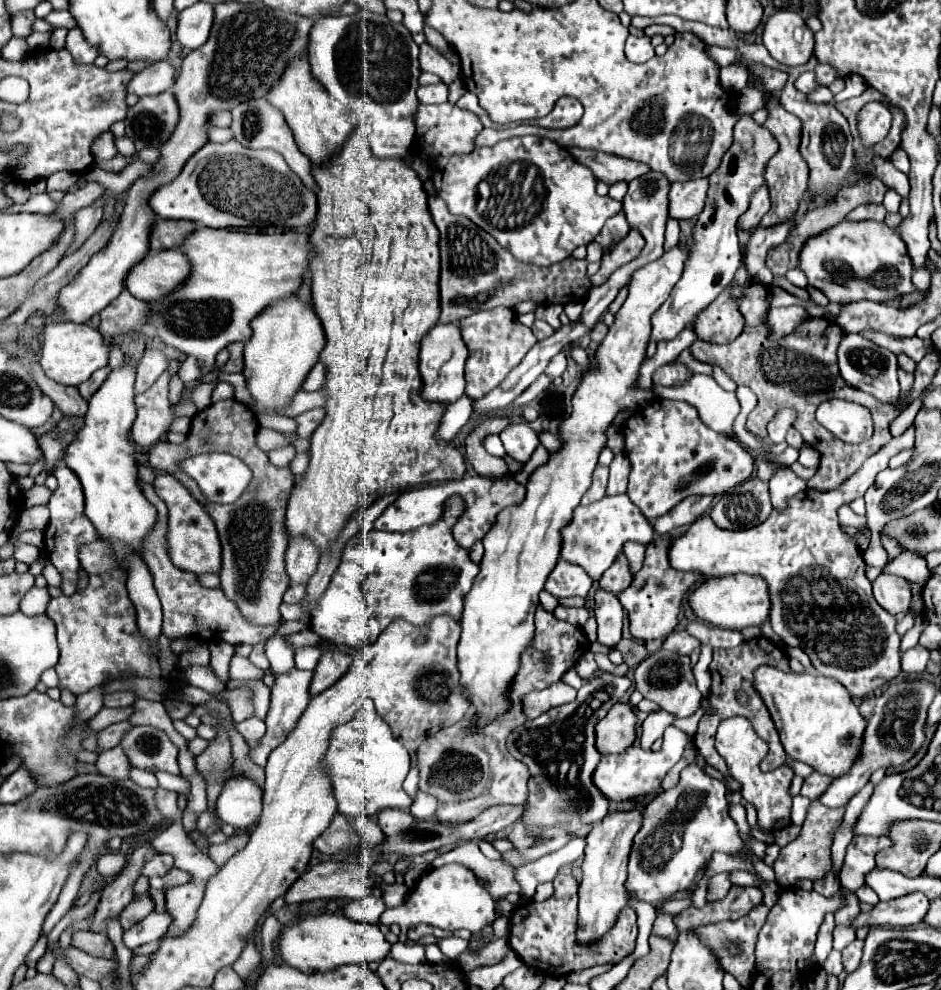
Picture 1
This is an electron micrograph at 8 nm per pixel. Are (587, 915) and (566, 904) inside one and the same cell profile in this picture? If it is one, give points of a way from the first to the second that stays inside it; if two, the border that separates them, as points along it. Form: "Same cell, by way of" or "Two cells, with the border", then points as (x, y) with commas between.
Two cells, with the border (579, 884), (578, 922), (577, 931), (575, 932), (575, 938), (579, 946), (593, 946), (605, 938), (618, 922), (621, 912), (628, 906)

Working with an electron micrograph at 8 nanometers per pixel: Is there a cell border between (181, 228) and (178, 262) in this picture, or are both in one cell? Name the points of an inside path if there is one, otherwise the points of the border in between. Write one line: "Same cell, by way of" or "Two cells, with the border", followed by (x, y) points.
Two cells, with the border (150, 252), (160, 252), (168, 249), (181, 248)

